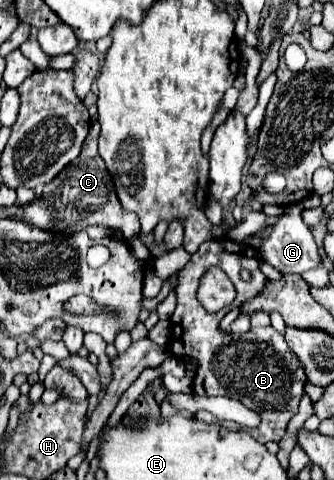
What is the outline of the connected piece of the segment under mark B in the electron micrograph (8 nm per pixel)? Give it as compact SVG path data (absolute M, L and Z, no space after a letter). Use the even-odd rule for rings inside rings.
M229 237L211 239L211 241L203 243L203 245L199 247L199 251L197 251L195 255L191 255L189 263L177 273L177 287L175 287L175 293L177 293L177 311L175 311L173 317L171 317L171 331L173 331L173 333L171 333L171 339L173 339L173 341L169 341L169 345L175 343L175 345L181 345L181 347L183 347L181 353L173 353L175 357L179 357L179 359L183 359L183 357L195 357L195 359L199 361L197 375L195 375L195 379L193 379L193 393L199 395L199 397L201 397L201 395L203 395L203 397L225 395L225 397L231 397L231 399L241 401L245 407L251 407L255 413L259 413L261 423L259 423L259 427L249 429L249 433L251 433L251 437L255 437L259 443L267 443L267 441L279 441L279 439L283 437L287 423L291 421L291 417L293 417L293 415L297 413L297 409L299 409L299 399L301 399L303 387L305 387L305 383L307 383L307 375L305 375L305 371L303 371L303 365L301 365L301 371L297 371L297 367L299 367L297 355L289 351L287 341L285 341L283 335L277 333L275 329L269 329L269 327L267 327L267 329L251 329L249 333L245 333L245 335L241 335L241 337L237 337L237 335L223 335L223 333L219 331L219 321L227 315L227 311L231 311L233 307L239 307L243 301L255 297L257 293L263 291L263 287L265 287L265 283L267 283L267 277L265 277L263 271L259 269L259 261L261 261L261 257L257 257L257 249L255 249L255 247L251 247L251 245L247 245L247 243L241 245L241 243L237 243L237 241L231 241ZM211 265L223 265L223 271L229 275L229 279L233 281L233 285L235 285L235 289L237 289L237 293L239 293L237 299L235 299L235 303L233 303L231 307L225 307L225 309L221 309L219 313L213 313L213 315L207 313L207 311L201 307L201 303L197 301L197 297L195 297L199 279L201 279L201 275L203 275ZM243 267L253 273L253 281L251 281L251 283L241 281L239 271L241 271Z

